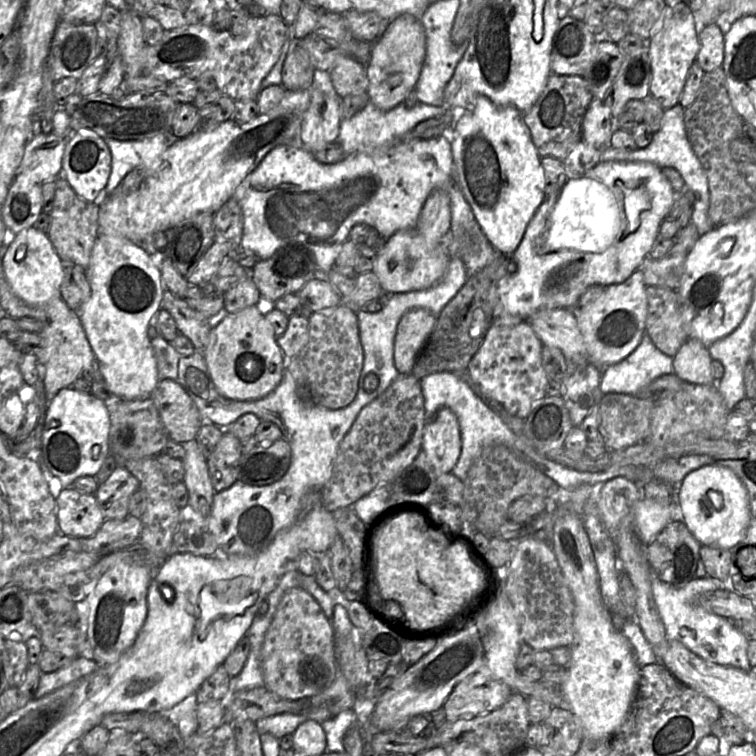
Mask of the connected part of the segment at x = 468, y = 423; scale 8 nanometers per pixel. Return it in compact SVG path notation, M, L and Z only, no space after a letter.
M436 372L423 377L420 380L420 385L424 397L424 407L427 417L432 416L436 413L437 410L443 407L450 408L457 416L462 445L459 459L451 472L462 481L467 478L468 472L476 458L480 455L482 450L489 445L506 445L508 448L520 452L529 461L532 461L532 459L540 459L542 456L545 456L540 454L530 444L529 441L522 439L520 436L517 436L502 420L502 418L473 391L469 384L461 377L461 375L452 372Z

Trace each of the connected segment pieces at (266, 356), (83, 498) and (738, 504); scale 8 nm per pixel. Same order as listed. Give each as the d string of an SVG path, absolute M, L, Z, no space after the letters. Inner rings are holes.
M257 305L216 319L204 357L219 393L240 401L261 399L272 392L279 385L287 362L272 324Z
M66 487L55 500L58 529L65 536L92 537L105 521L95 494Z
M710 464L691 471L681 482L679 501L682 521L701 545L730 550L744 539L750 522L748 492L730 468Z

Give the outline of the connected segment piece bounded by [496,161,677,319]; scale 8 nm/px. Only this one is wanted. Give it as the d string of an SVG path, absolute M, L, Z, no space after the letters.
M600 161L583 178L568 179L556 196L547 196L529 223L521 244L511 255L517 265L517 270L513 274L502 278L497 284L498 301L496 305L496 318L502 315L511 315L529 319L530 316L541 309L573 308L578 304L580 297L588 287L592 285L607 287L626 281L648 257L658 236L660 225L672 205L676 194L671 184L663 175L662 169L649 162Z

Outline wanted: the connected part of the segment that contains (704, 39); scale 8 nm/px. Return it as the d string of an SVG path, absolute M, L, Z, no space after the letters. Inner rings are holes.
M716 23L704 27L698 34L699 52L696 61L705 73L722 67L725 32Z

